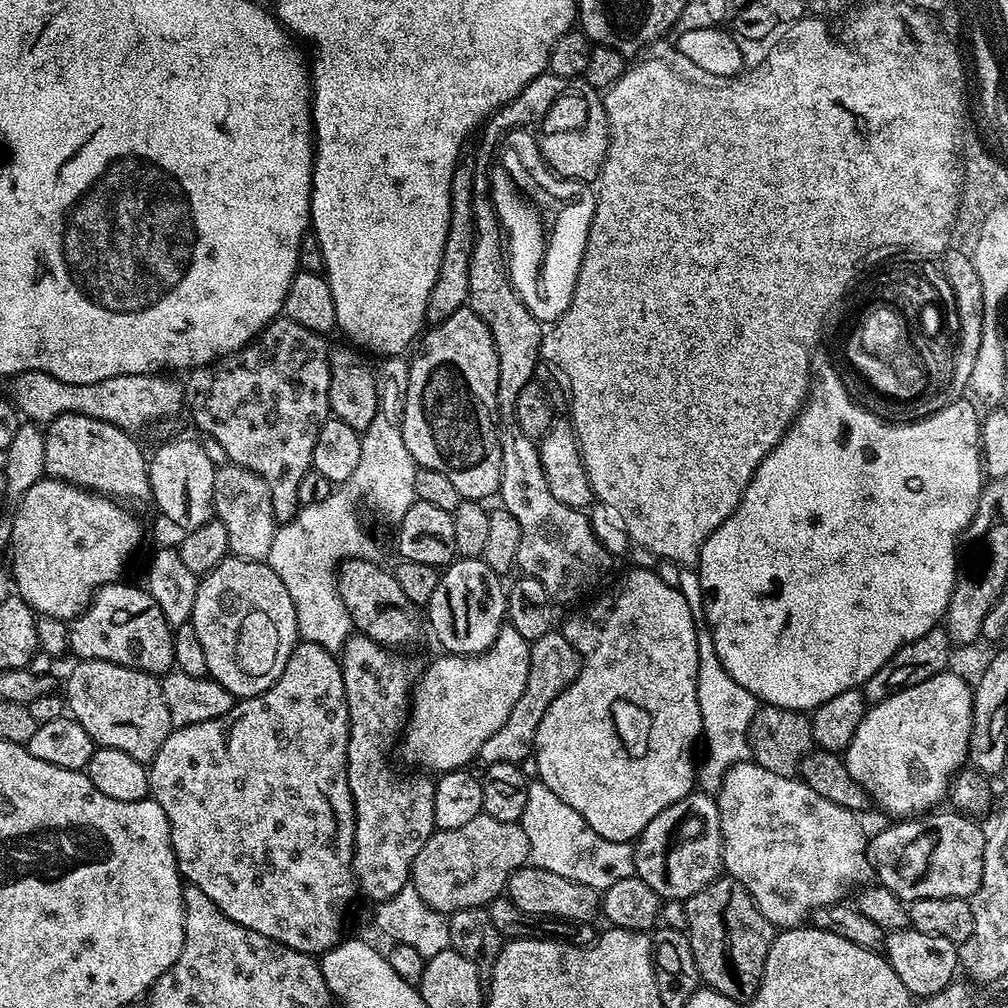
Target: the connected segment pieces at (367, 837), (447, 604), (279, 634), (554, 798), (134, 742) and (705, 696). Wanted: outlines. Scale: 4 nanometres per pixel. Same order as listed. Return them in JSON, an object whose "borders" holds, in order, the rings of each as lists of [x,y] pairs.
{"borders":[[[[353,634],[338,656],[348,707],[348,785],[356,807],[356,846],[352,873],[356,876],[357,889],[365,892],[372,902],[394,898],[398,890],[410,883],[412,863],[414,858],[418,858],[418,850],[422,850],[424,843],[437,831],[434,822],[436,780],[428,774],[392,776],[388,769],[388,751],[392,748],[392,739],[401,735],[407,721],[412,689],[418,679],[415,662],[402,653],[363,634]]],[[[456,558],[440,572],[440,581],[434,589],[434,598],[426,606],[426,620],[432,623],[432,632],[443,651],[457,656],[476,656],[485,652],[494,642],[500,627],[506,622],[506,584],[483,558]]],[[[234,555],[224,559],[200,580],[190,622],[194,630],[198,630],[198,639],[202,641],[208,675],[226,686],[234,698],[265,692],[280,677],[298,643],[294,602],[290,602],[290,594],[282,578],[278,578],[278,574],[274,574],[272,567],[263,560],[244,560]]],[[[529,783],[526,810],[518,823],[523,826],[528,839],[528,855],[531,863],[542,870],[550,870],[550,874],[562,874],[562,878],[570,878],[574,882],[582,882],[591,888],[603,890],[614,886],[614,882],[622,882],[622,878],[630,878],[636,871],[631,843],[610,842],[610,838],[594,834],[594,830],[590,830],[582,814],[566,806],[566,802],[562,802],[562,798],[558,798],[558,794],[554,794],[554,790],[550,790],[545,784]]],[[[77,659],[75,663],[66,691],[66,708],[72,719],[90,734],[93,745],[122,750],[135,760],[153,760],[174,730],[160,680],[151,672],[105,660]]],[[[697,635],[698,642],[698,678],[696,693],[698,694],[698,710],[702,714],[702,752],[708,757],[699,761],[696,770],[696,784],[699,791],[715,794],[719,792],[724,775],[736,764],[745,763],[752,751],[748,745],[750,722],[754,718],[758,701],[746,686],[738,686],[734,678],[722,666],[718,654],[714,650],[711,635]]]]}

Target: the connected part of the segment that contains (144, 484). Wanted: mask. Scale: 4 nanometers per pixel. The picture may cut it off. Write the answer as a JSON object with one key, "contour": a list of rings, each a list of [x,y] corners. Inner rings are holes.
{"contour":[[[62,414],[44,428],[45,473],[53,480],[67,480],[80,488],[111,496],[121,502],[147,501],[152,495],[148,477],[149,457],[144,456],[137,437],[123,428],[82,414]]]}

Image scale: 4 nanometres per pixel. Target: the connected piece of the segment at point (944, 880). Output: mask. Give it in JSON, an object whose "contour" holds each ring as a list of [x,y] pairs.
{"contour":[[[941,810],[933,811],[927,818],[904,818],[899,822],[889,823],[886,830],[882,830],[880,834],[868,840],[868,862],[871,871],[874,873],[874,876],[880,879],[877,881],[879,881],[883,887],[889,888],[899,900],[911,902],[918,898],[971,898],[975,894],[975,891],[978,890],[979,883],[982,879],[983,850],[985,849],[987,840],[985,829],[983,827],[980,829],[979,826],[972,821],[975,819],[973,819],[971,815],[961,814],[956,810],[947,810],[948,812],[940,811]]]}

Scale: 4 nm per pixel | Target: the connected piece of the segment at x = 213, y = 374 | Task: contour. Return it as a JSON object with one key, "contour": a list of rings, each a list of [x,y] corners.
{"contour":[[[277,318],[260,332],[256,339],[250,341],[244,348],[236,352],[229,352],[221,356],[213,364],[203,364],[200,368],[193,368],[187,373],[188,380],[183,381],[184,385],[184,408],[192,415],[192,420],[201,428],[202,433],[210,439],[216,439],[226,450],[229,461],[233,464],[241,464],[246,470],[256,472],[270,486],[270,498],[274,508],[274,518],[278,522],[293,520],[301,507],[298,502],[298,485],[302,482],[302,474],[306,474],[312,467],[312,455],[314,454],[314,442],[318,438],[320,425],[330,419],[328,411],[328,390],[330,388],[330,366],[328,365],[328,353],[330,344],[327,344],[325,337],[314,330],[306,330],[306,326],[298,326],[298,322],[287,318]]]}

